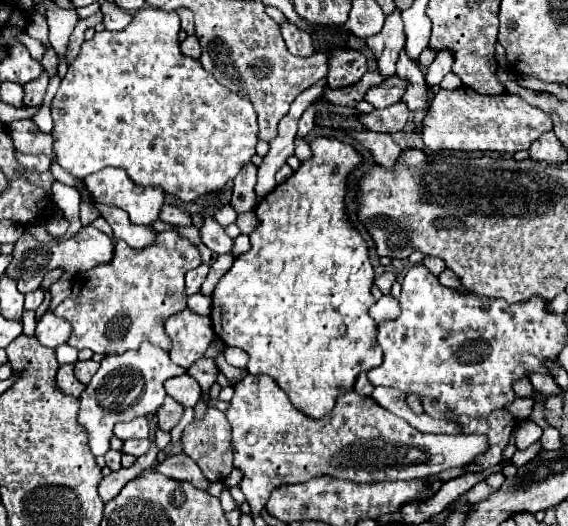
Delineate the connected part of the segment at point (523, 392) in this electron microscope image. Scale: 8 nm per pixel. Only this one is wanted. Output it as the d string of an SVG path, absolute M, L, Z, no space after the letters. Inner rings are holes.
M521 379L521 381L517 381L515 385L513 385L513 391L517 393L517 397L533 397L533 385L531 385L531 381L529 379Z

